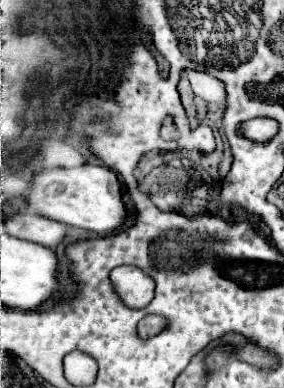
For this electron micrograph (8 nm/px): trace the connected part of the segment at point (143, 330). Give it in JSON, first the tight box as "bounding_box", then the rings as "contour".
{"bounding_box":[137,314,167,338],"contour":[[[151,314],[151,316],[145,316],[141,322],[139,322],[139,326],[137,326],[137,334],[141,336],[141,338],[151,338],[151,336],[155,336],[167,326],[166,320],[163,320],[161,316],[155,316],[155,314]]]}

